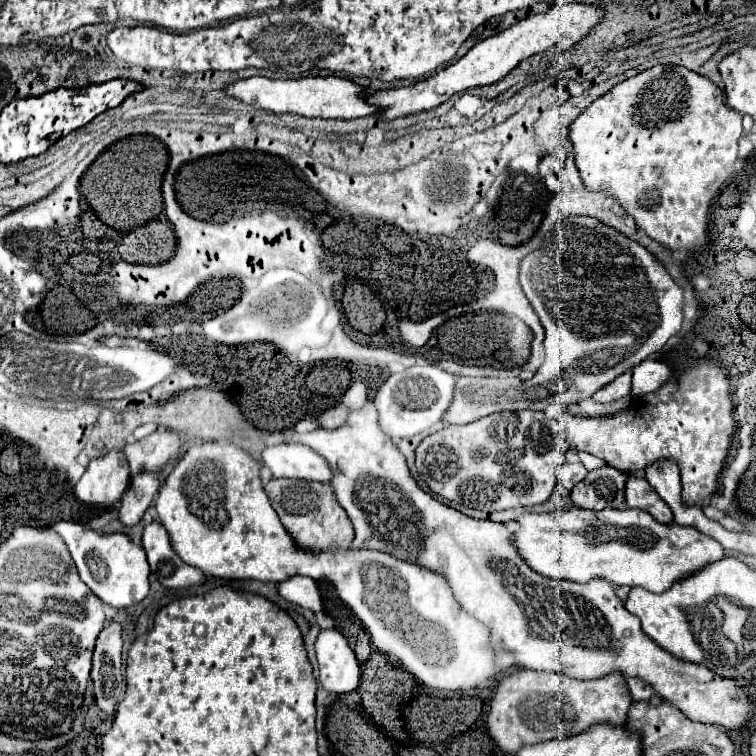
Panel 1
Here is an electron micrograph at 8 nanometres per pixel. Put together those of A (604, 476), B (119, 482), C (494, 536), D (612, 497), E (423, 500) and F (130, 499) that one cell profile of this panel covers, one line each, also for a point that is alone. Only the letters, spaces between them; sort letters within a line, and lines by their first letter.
A D
B
C E
F

